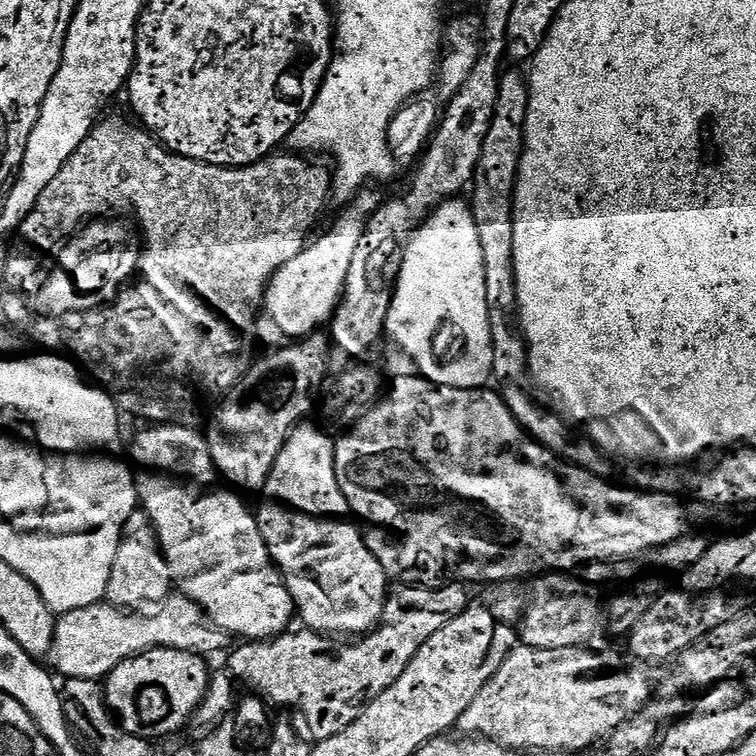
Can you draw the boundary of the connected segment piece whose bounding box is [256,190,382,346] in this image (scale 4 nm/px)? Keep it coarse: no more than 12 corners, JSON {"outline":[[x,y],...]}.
{"outline":[[364,190],[264,291],[256,336],[283,346],[332,319],[381,197]]}

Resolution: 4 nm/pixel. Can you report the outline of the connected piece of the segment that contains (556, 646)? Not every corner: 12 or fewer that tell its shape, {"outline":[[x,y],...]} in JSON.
{"outline":[[583,579],[531,581],[518,640],[534,650],[587,645],[602,604]]}

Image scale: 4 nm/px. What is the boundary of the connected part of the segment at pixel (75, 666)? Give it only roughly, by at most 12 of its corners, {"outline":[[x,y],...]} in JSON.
{"outline":[[176,594],[157,616],[101,602],[56,621],[51,667],[103,681],[152,648],[211,658],[228,633]]}

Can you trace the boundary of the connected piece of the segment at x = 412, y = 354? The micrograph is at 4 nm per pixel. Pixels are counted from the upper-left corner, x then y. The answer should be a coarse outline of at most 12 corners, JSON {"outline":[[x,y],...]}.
{"outline":[[469,201],[412,233],[387,339],[419,375],[482,388],[494,346]]}

